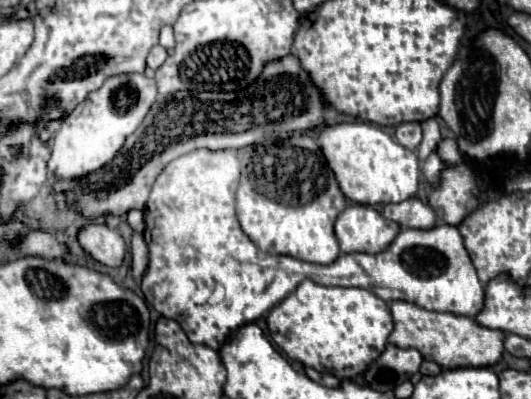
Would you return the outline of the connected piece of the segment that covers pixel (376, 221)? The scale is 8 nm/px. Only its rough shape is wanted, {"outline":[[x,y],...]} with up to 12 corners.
{"outline":[[350,205],[334,225],[342,253],[380,253],[400,225]]}

